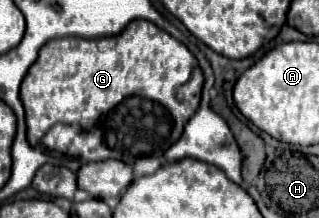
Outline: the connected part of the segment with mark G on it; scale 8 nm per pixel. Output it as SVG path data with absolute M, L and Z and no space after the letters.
M134 20L128 28L110 38L56 38L42 46L38 62L32 64L22 82L22 104L26 108L28 140L46 150L76 156L86 162L116 158L134 164L138 158L164 156L178 142L184 124L200 106L204 74L194 54L168 32L148 20Z

